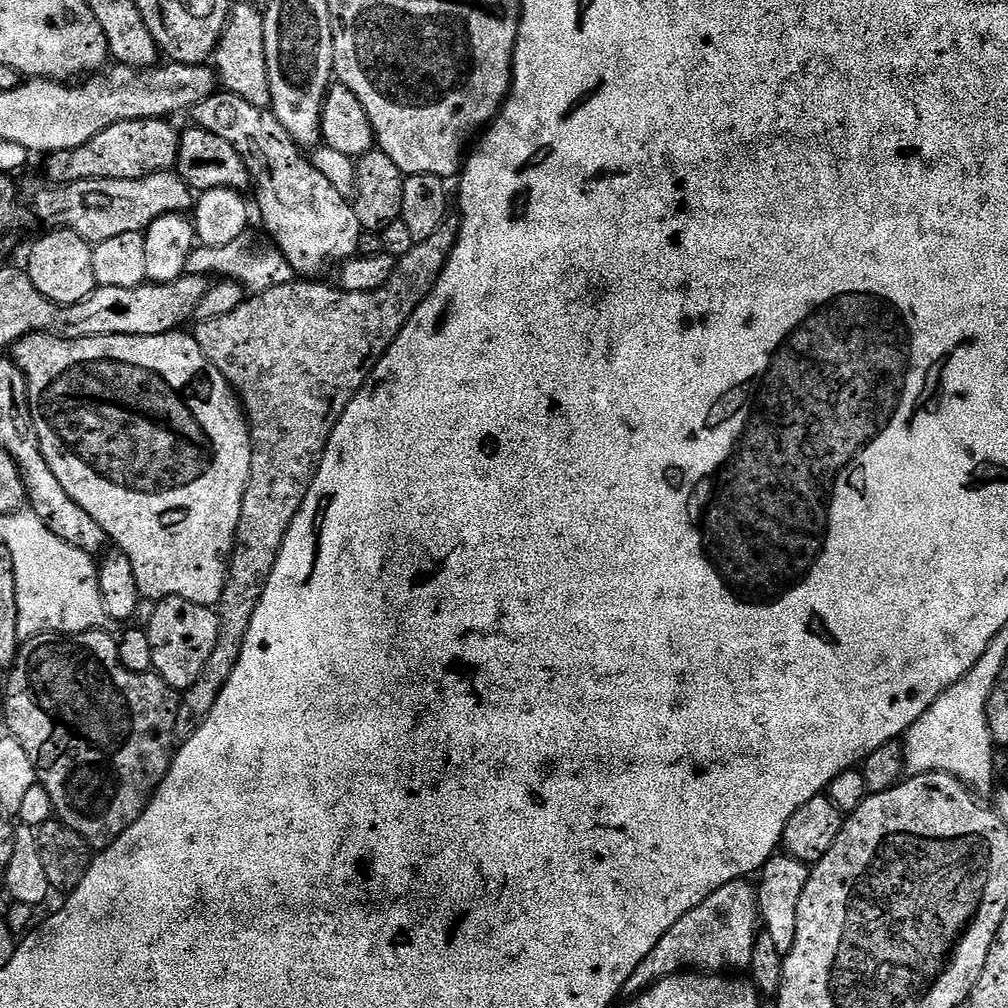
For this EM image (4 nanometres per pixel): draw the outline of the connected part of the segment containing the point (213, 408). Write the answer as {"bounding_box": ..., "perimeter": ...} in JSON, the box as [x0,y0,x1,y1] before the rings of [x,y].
{"bounding_box":[10,330,252,608],"perimeter":[[[177,330],[157,336],[95,336],[67,340],[52,332],[31,332],[11,345],[10,359],[17,364],[28,383],[30,414],[33,416],[41,452],[50,470],[67,494],[70,494],[70,498],[102,526],[118,551],[130,558],[130,566],[134,566],[134,578],[138,578],[141,597],[145,601],[159,602],[168,596],[177,596],[198,602],[198,606],[216,608],[222,598],[224,583],[228,581],[228,562],[232,546],[236,543],[242,498],[250,478],[252,435],[248,433],[244,409],[233,392],[232,385],[226,382],[226,378],[222,378],[218,366],[208,363],[195,335],[188,333],[187,336],[184,330]]]}

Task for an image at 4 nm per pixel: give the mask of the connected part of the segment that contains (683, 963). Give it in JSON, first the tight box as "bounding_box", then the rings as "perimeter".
{"bounding_box":[624,879,762,997],"perimeter":[[[747,879],[730,882],[726,886],[722,886],[722,890],[714,890],[714,894],[710,894],[710,898],[706,898],[706,902],[702,902],[702,906],[694,906],[694,910],[690,910],[690,914],[678,918],[678,922],[674,922],[674,926],[670,926],[670,930],[661,938],[658,946],[654,946],[654,950],[650,950],[650,954],[646,954],[646,958],[642,958],[638,970],[634,970],[634,974],[630,974],[624,992],[629,997],[639,996],[640,993],[647,992],[657,980],[667,976],[677,976],[679,972],[689,970],[705,974],[724,974],[732,970],[728,968],[747,969],[751,965],[758,929],[762,924],[760,903],[756,900],[756,888],[748,883]]]}

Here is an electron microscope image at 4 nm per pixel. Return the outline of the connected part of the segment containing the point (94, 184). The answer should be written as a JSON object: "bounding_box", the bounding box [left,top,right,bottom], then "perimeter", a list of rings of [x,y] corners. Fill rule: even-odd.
{"bounding_box":[36,170,194,246],"perimeter":[[[169,170],[150,174],[146,178],[118,178],[117,180],[75,180],[72,184],[48,186],[36,192],[36,216],[49,229],[73,232],[95,246],[117,234],[144,233],[158,218],[166,214],[184,214],[193,207],[194,193],[181,176]]]}

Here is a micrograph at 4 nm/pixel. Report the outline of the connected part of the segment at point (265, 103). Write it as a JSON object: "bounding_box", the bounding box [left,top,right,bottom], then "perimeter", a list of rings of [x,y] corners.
{"bounding_box":[214,3,271,108],"perimeter":[[[233,3],[232,12],[216,47],[214,71],[223,91],[250,102],[250,106],[271,108],[270,78],[266,70],[266,30],[264,14],[252,4]]]}

